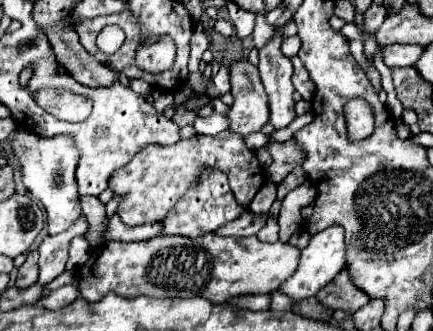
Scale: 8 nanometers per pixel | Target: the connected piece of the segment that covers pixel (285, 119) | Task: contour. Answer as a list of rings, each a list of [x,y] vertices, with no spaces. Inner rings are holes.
[[[276,32],[274,40],[259,50],[258,70],[270,104],[270,122],[274,128],[288,126],[294,118],[294,86],[290,82],[292,62],[280,52],[282,36]]]

